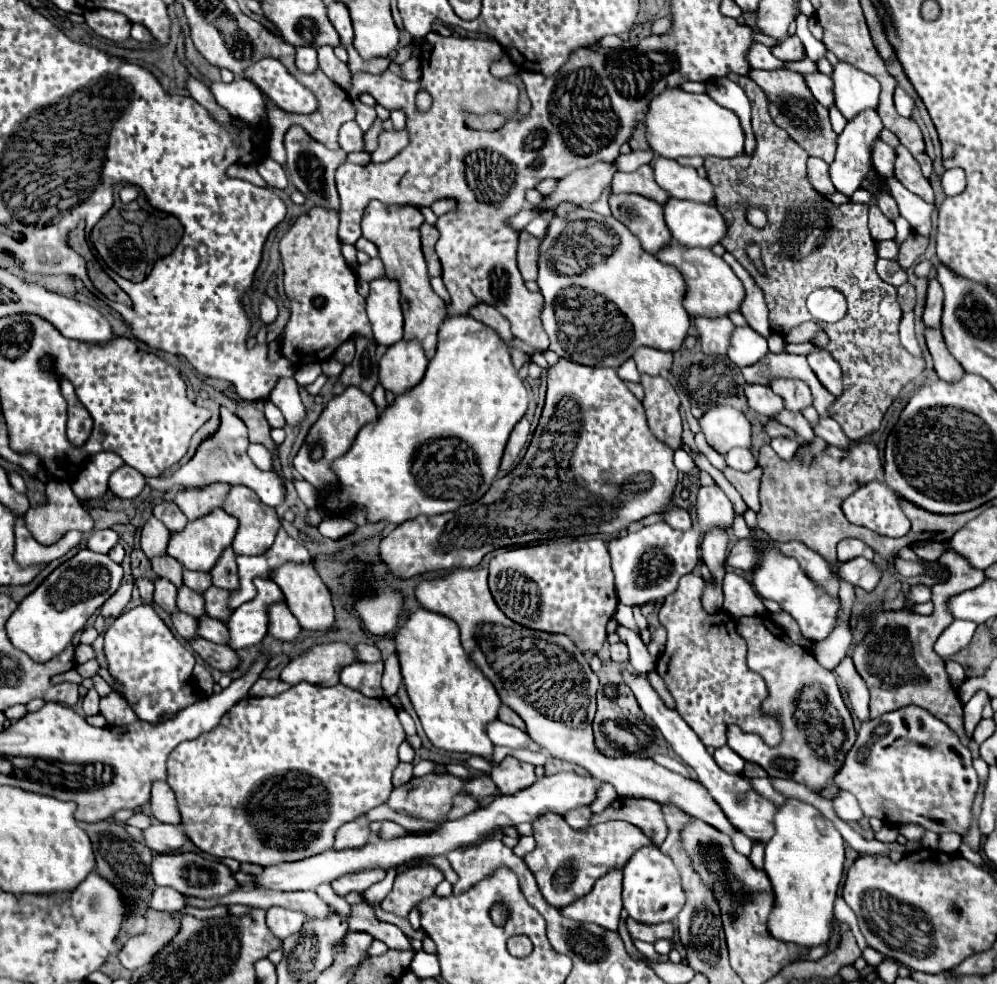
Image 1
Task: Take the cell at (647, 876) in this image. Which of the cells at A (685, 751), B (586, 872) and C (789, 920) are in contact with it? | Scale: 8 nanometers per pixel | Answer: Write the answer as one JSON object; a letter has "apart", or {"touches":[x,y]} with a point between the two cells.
{"A":"apart","B":{"touches":[634,852]},"C":"apart"}

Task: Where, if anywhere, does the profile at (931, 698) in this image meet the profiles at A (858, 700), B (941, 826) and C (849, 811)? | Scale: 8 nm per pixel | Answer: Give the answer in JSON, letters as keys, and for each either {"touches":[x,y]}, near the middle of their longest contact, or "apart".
{"A":{"touches":[864,683]},"B":{"touches":[930,713]},"C":"apart"}

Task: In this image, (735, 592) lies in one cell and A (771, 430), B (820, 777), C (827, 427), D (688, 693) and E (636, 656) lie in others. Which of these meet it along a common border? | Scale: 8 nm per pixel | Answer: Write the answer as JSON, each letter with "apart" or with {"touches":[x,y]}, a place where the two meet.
{"A":"apart","B":{"touches":[752,615]},"C":"apart","D":{"touches":[729,615]},"E":"apart"}

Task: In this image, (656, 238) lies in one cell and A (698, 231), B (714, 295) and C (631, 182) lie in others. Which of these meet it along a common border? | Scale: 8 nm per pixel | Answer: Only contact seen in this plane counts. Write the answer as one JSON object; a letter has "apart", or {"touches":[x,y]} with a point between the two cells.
{"A":{"touches":[666,225]},"B":{"touches":[663,247]},"C":{"touches":[640,195]}}

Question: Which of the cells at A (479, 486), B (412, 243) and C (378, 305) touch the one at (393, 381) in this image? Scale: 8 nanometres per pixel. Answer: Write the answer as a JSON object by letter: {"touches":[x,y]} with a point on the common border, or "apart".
{"A":{"touches":[416,384]},"B":{"touches":[421,345]},"C":{"touches":[396,342]}}

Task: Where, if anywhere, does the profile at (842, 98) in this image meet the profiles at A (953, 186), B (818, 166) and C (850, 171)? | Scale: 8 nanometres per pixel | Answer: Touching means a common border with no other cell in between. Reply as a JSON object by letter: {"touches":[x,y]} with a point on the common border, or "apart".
{"A":"apart","B":"apart","C":{"touches":[861,111]}}

